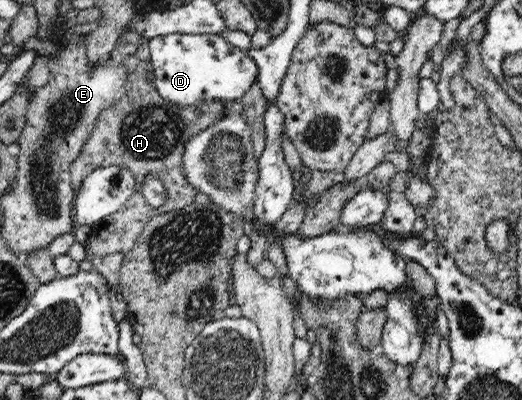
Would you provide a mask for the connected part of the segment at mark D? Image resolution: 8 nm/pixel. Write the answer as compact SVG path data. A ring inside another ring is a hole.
M168 33L166 35L158 35L152 37L148 41L148 47L150 51L150 56L152 56L151 62L153 63L153 79L152 83L156 84L156 92L161 96L161 99L167 103L172 103L177 107L182 107L183 109L198 109L202 103L225 103L230 104L232 102L240 101L242 97L248 92L248 89L252 88L252 85L258 79L259 73L255 62L246 55L246 52L243 52L240 48L235 47L233 44L230 44L224 36L216 34L187 34L187 33Z

